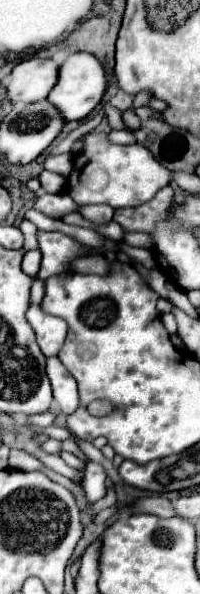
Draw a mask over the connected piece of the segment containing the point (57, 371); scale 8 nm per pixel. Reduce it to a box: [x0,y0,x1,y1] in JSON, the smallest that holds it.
[46,356,78,414]

